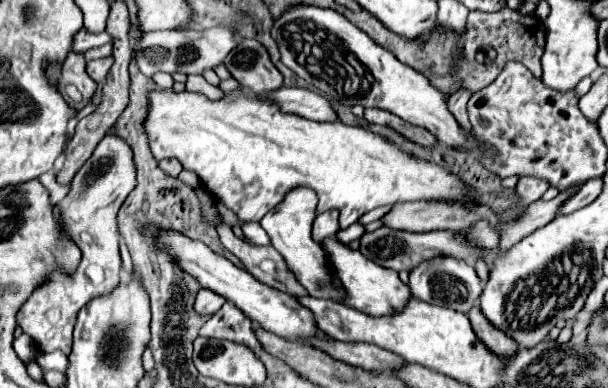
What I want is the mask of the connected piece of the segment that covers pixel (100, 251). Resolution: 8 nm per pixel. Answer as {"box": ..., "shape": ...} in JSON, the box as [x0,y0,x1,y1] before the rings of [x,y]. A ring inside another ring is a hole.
{"box":[16,134,136,354],"shape":[[[106,134],[96,146],[94,156],[78,170],[70,182],[70,192],[56,204],[60,212],[62,232],[82,250],[82,260],[74,274],[60,270],[50,272],[48,284],[36,288],[26,304],[20,306],[16,314],[18,326],[40,346],[42,352],[62,350],[70,354],[72,350],[72,328],[76,314],[86,306],[94,296],[112,292],[120,282],[122,258],[118,250],[120,232],[118,232],[118,210],[126,196],[136,186],[136,168],[132,160],[132,150],[116,134]]]}

